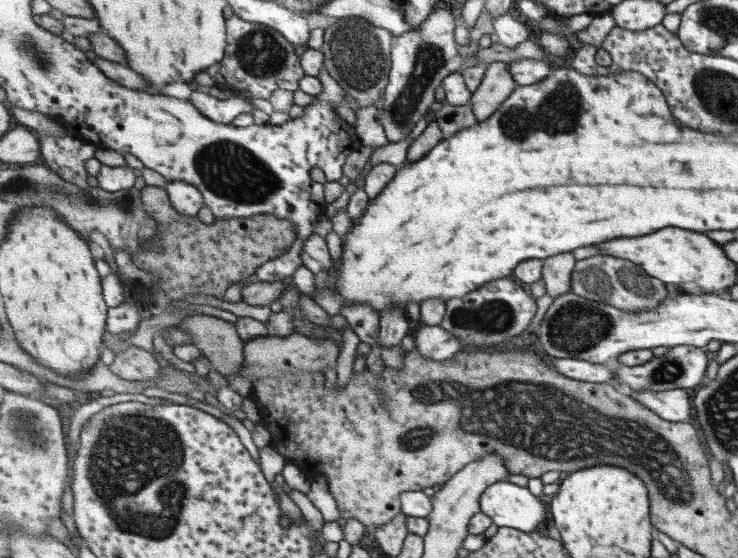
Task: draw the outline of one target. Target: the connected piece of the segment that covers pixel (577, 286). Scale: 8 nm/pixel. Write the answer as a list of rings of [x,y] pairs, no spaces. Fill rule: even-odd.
[[[605,254],[577,260],[571,274],[571,293],[593,301],[603,300],[626,311],[655,309],[669,297],[665,284],[632,260]]]

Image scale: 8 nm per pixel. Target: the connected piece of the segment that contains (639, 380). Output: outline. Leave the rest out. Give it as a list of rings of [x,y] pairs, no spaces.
[[[676,346],[664,355],[653,357],[653,360],[639,366],[627,366],[620,363],[620,367],[615,371],[615,379],[619,383],[627,384],[633,392],[641,391],[641,389],[664,391],[685,388],[695,391],[706,382],[705,372],[712,356],[705,348],[698,346]]]

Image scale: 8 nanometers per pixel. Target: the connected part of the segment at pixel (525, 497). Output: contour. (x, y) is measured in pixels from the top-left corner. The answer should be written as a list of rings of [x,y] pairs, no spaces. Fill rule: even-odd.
[[[507,480],[496,482],[486,489],[480,501],[481,510],[498,527],[508,527],[533,533],[547,518],[543,500]]]

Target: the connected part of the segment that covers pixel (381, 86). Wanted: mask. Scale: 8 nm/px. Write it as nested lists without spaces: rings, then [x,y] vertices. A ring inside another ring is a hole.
[[[350,17],[333,22],[326,28],[323,38],[324,67],[357,99],[359,106],[366,108],[375,105],[379,98],[384,99],[392,67],[393,34],[365,20]]]

